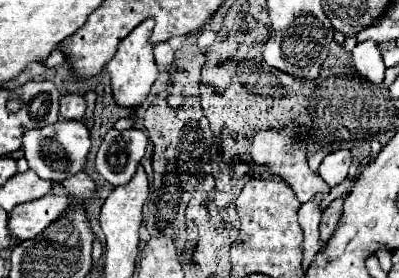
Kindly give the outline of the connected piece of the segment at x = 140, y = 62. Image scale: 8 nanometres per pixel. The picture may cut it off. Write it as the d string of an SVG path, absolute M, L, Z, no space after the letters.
M145 19L143 23L139 23L117 47L115 55L109 59L107 63L107 71L111 75L111 87L113 87L113 97L117 105L123 107L137 107L145 101L145 97L149 95L149 89L153 85L153 81L159 75L155 57L153 57L153 45L149 41L151 31L153 31L155 19Z

